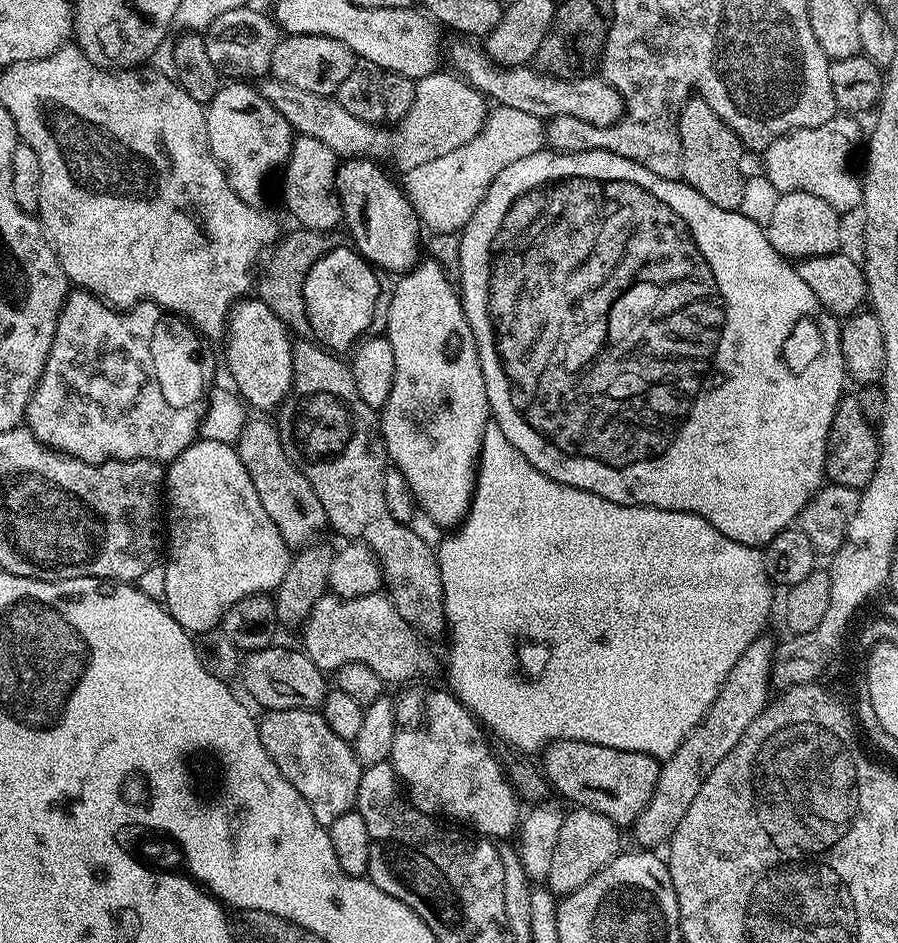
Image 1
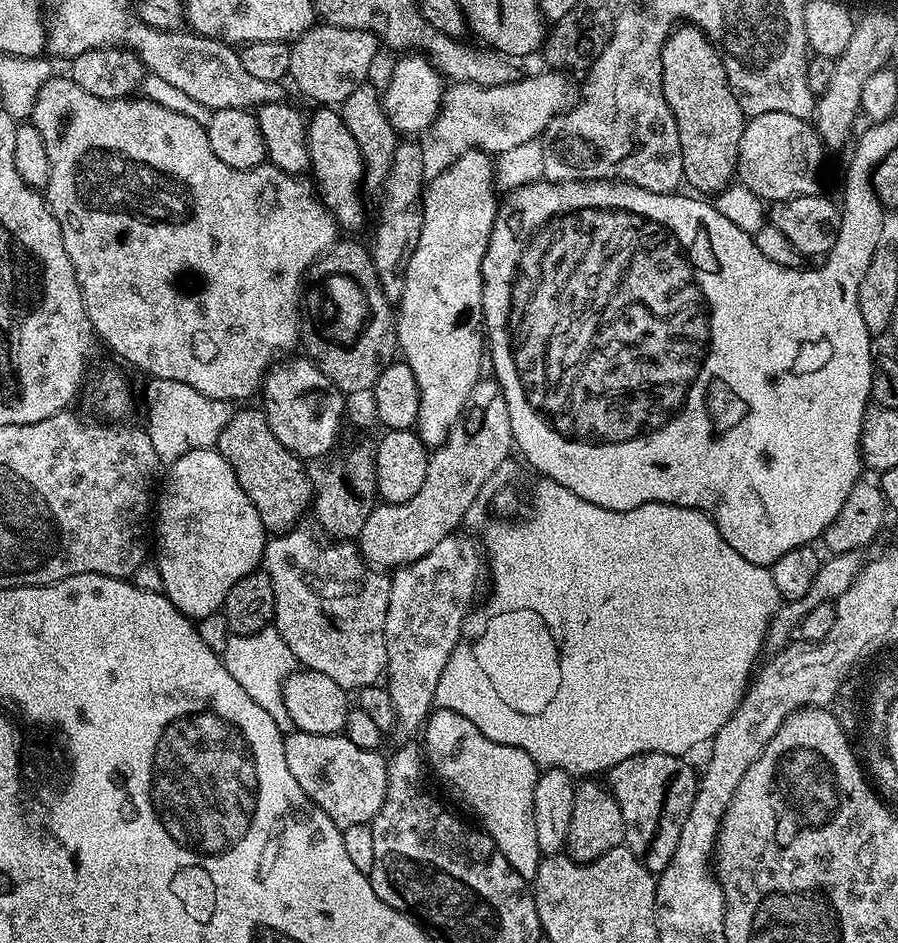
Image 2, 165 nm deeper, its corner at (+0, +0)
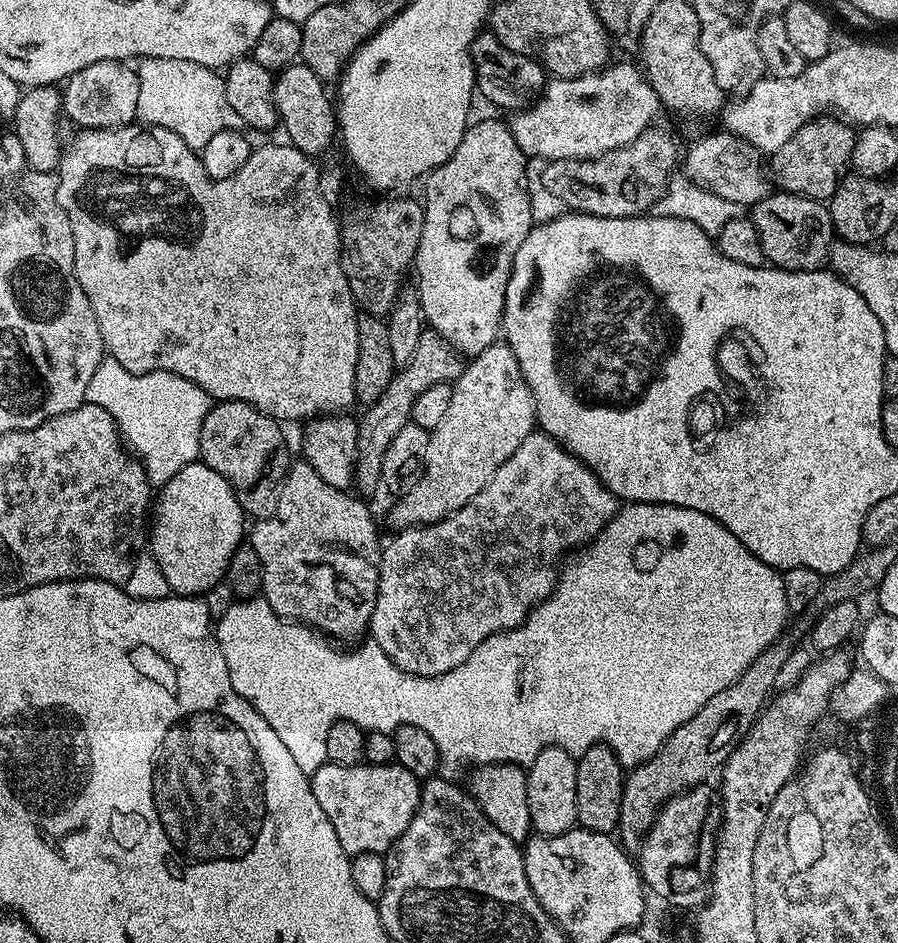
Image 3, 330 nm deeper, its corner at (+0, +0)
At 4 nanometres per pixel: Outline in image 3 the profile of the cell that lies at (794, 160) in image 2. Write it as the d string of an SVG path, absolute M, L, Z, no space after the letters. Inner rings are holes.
M720 130L717 136L706 136L698 141L688 153L682 156L682 172L694 183L700 185L708 191L712 191L719 198L726 198L729 202L738 203L743 206L757 204L759 200L768 195L770 191L770 180L766 175L766 168L760 165L761 153L757 152L751 144L744 140L739 140L727 130Z

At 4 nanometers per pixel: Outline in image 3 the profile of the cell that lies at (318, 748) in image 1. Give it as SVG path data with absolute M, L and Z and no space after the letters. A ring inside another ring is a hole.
M329 762L318 766L310 779L314 798L318 798L318 806L322 806L326 818L330 818L330 826L334 826L334 834L338 834L338 842L342 842L342 850L346 850L349 857L371 852L387 853L406 826L410 826L410 818L414 818L418 810L421 781L395 762Z

